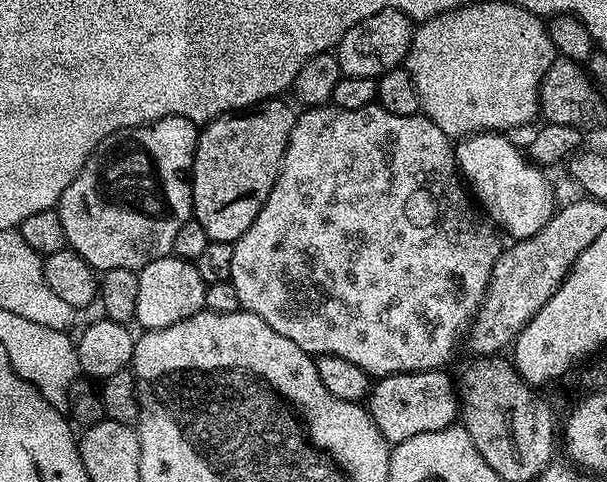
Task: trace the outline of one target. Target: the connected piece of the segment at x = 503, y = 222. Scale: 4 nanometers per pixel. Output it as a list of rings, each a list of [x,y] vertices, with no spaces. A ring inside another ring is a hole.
[[[480,131],[460,138],[454,144],[455,166],[474,202],[484,207],[486,218],[496,228],[508,231],[512,240],[533,237],[557,210],[555,191],[546,179],[544,168],[536,165],[510,143],[508,136],[494,131]]]

